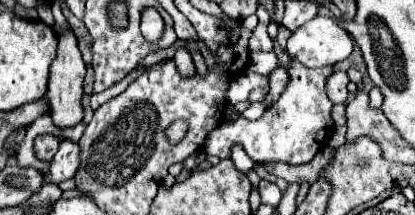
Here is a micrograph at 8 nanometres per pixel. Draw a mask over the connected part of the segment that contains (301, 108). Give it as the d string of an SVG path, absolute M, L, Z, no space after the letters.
M293 61L289 67L291 83L281 93L279 101L273 103L257 121L249 121L239 115L235 121L223 123L213 133L209 133L205 141L205 153L217 155L219 159L227 159L231 145L241 143L249 157L257 163L283 161L289 165L309 163L317 151L321 151L327 143L327 135L333 129L333 101L327 97L327 79L333 73L333 67L309 69L301 63Z

